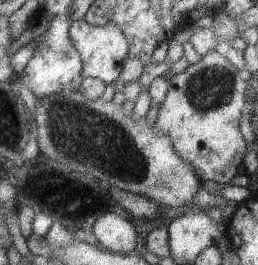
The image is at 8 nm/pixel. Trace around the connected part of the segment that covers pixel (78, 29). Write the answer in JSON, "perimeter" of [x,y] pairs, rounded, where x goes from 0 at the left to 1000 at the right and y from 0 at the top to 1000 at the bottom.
{"perimeter":[[[329,68],[302,72],[279,91],[275,140],[322,219],[329,298],[380,294],[411,313],[453,298],[504,181],[461,91],[364,98]]]}

